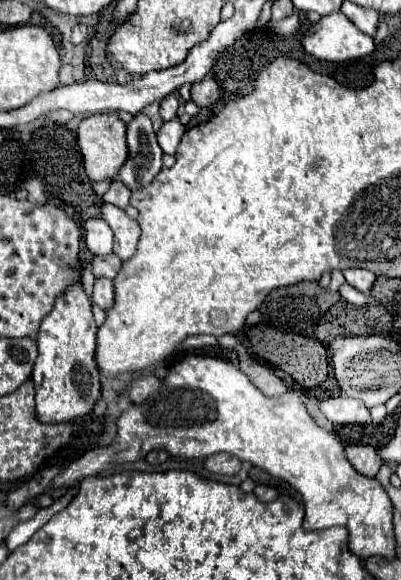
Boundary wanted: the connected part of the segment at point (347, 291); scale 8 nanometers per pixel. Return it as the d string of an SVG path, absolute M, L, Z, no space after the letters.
M342 284L338 292L340 292L340 296L342 296L348 304L364 306L364 304L368 302L368 296L366 296L366 294L362 294L362 292L358 292L358 290L356 290L356 288L352 288L350 284Z

